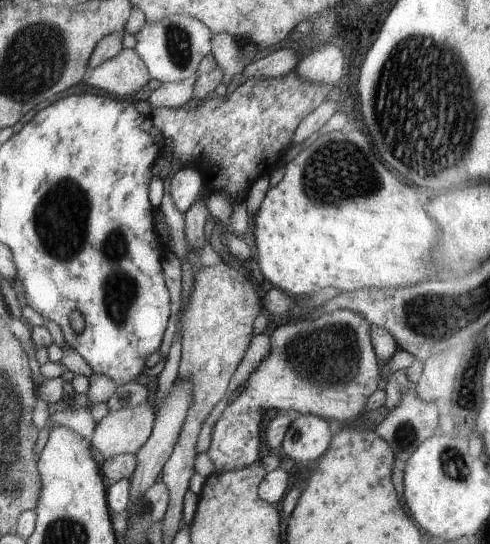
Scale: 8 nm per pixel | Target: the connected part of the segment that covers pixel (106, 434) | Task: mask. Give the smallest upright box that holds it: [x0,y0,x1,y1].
[89,401,155,460]

